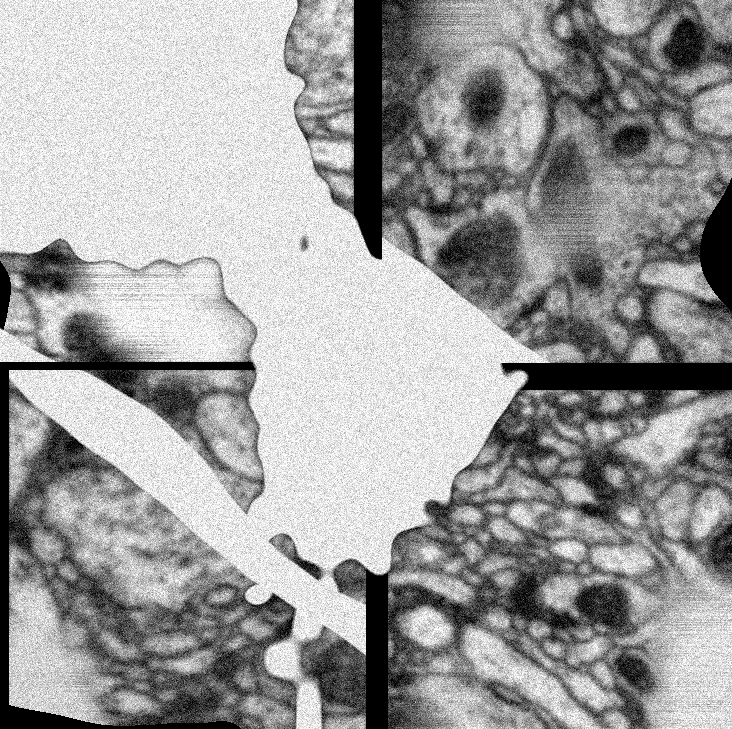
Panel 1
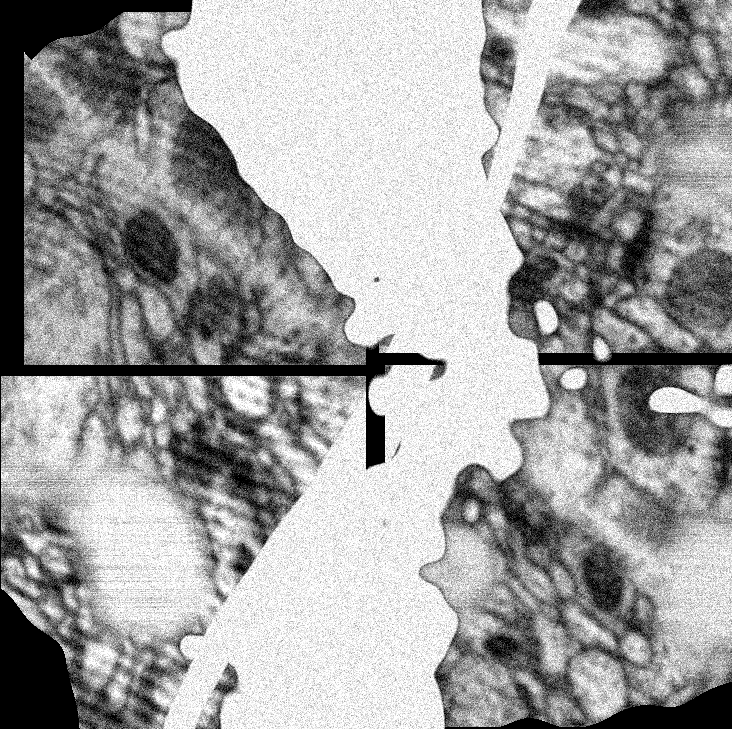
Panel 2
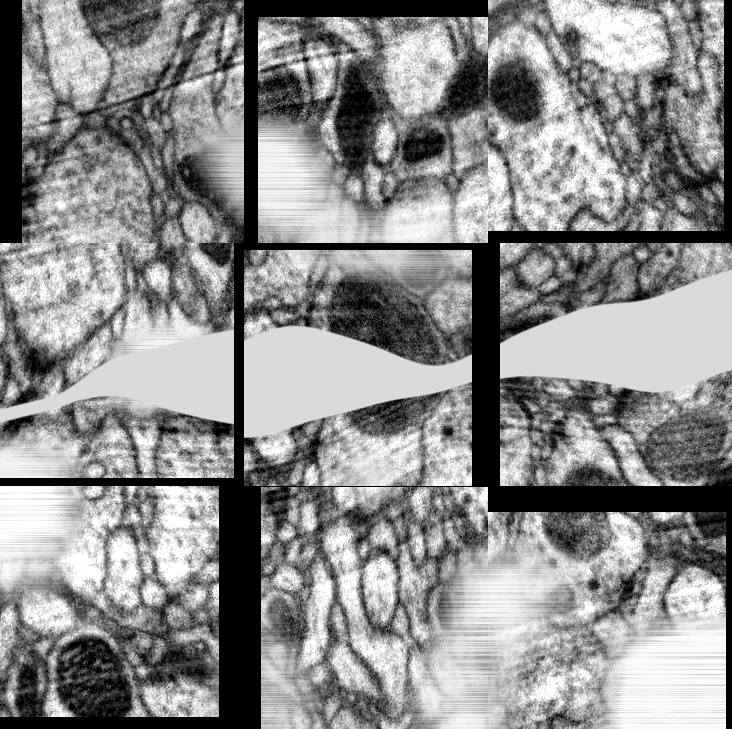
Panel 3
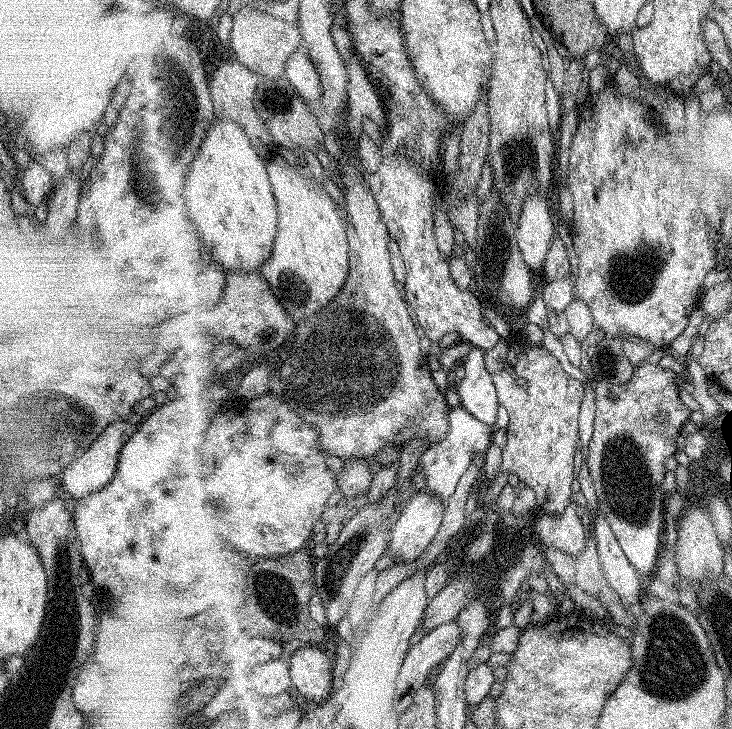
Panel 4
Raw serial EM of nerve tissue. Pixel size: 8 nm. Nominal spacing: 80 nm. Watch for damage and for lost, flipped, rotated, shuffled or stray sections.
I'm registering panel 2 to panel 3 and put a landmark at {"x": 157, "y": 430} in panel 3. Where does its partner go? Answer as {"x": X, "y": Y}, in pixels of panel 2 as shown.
{"x": 156, "y": 467}

